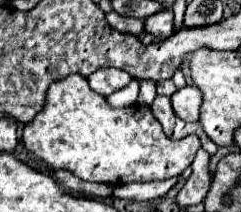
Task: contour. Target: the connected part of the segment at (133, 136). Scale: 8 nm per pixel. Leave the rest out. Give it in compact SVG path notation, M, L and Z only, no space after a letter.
M71 74L65 80L53 82L47 92L45 108L33 122L25 124L21 138L29 152L55 170L69 170L81 180L113 186L179 176L191 166L195 152L201 148L195 134L181 140L167 138L149 106L133 104L111 108L105 96L93 92L87 78L81 74Z

